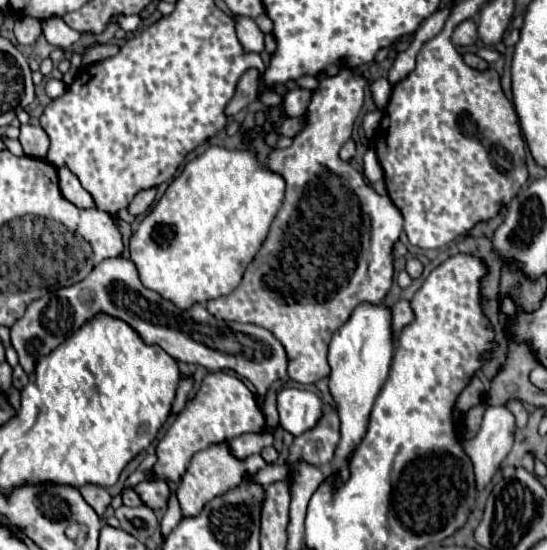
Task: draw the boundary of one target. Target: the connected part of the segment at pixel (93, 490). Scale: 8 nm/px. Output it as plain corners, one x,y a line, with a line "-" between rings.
85,484
83,488
79,488
81,496
87,500
87,504
91,504
91,508
103,516
107,506
111,504
111,496
109,492
103,488
103,486
97,486
97,484

